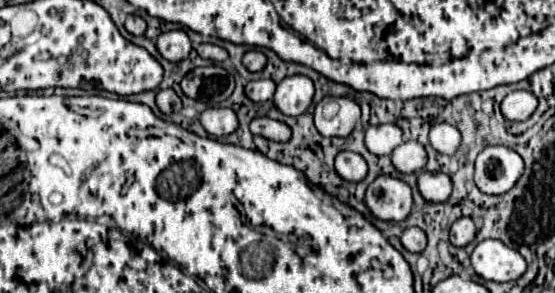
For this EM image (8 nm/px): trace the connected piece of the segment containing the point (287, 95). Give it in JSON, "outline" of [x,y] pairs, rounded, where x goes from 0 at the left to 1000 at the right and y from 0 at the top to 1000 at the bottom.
{"outline":[[[519,259],[497,294],[494,355],[515,396],[544,389],[566,334],[566,287],[555,259]]]}

